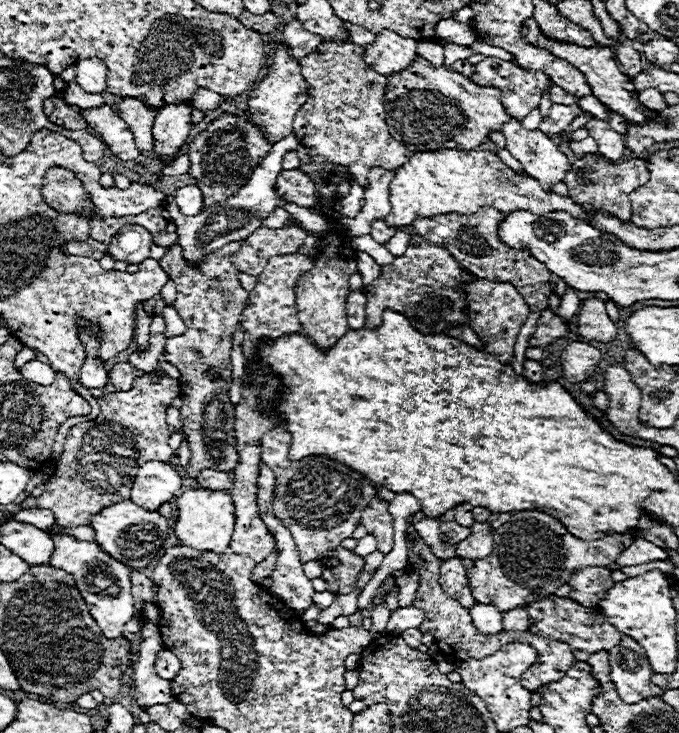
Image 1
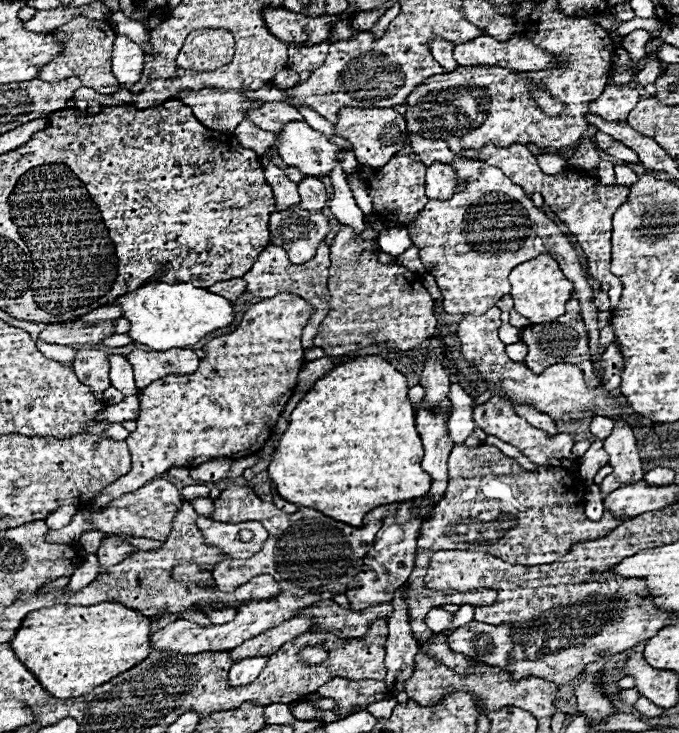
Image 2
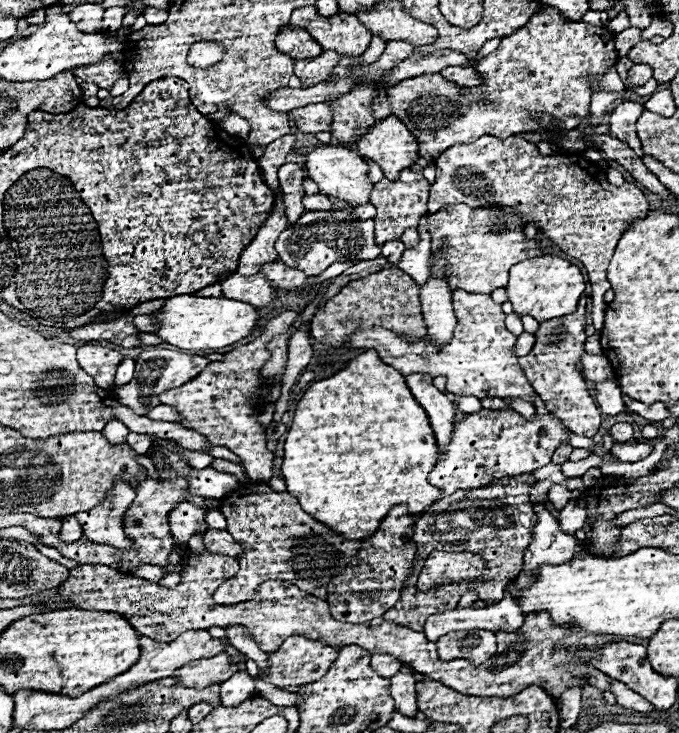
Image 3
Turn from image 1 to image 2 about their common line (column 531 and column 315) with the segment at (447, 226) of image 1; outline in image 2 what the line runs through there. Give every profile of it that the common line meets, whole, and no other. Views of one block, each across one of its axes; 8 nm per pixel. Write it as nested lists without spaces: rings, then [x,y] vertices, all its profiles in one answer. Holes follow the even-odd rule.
[[[322,240],[320,248],[316,250],[316,256],[312,260],[308,260],[306,264],[292,264],[286,256],[286,250],[280,246],[270,244],[254,262],[252,270],[244,274],[246,280],[246,292],[250,292],[256,298],[268,298],[268,296],[276,296],[278,292],[292,292],[302,296],[304,300],[308,300],[314,308],[316,314],[312,314],[312,320],[306,324],[304,332],[302,332],[302,346],[304,350],[314,348],[314,336],[318,332],[320,322],[324,320],[324,316],[328,316],[328,306],[330,306],[330,292],[328,292],[328,268],[330,268],[330,248],[328,242]]]

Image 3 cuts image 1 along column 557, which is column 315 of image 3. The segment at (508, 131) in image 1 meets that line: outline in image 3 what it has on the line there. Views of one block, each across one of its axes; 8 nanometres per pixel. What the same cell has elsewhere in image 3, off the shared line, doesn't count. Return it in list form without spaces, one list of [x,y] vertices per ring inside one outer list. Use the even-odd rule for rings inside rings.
[[[332,144],[314,146],[314,150],[306,154],[306,174],[308,174],[310,180],[314,180],[318,184],[320,194],[340,198],[340,200],[344,200],[348,204],[364,204],[364,202],[370,200],[372,182],[366,176],[368,174],[368,166],[350,148],[332,146]]]

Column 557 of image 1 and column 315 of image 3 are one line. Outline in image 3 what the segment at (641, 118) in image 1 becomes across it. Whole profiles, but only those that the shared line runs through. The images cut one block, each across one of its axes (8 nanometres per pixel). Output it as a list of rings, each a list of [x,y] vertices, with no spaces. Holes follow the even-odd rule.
[[[284,26],[280,30],[280,36],[276,36],[276,48],[294,60],[314,58],[322,52],[318,50],[316,40],[304,28],[292,28],[292,26]]]

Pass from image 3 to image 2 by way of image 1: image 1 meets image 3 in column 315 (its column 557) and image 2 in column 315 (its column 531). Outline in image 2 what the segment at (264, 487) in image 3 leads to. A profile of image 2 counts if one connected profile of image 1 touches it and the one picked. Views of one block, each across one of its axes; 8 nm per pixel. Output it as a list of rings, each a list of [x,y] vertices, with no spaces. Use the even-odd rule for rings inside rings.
[[[228,486],[226,490],[222,490],[220,498],[214,500],[212,520],[216,522],[258,520],[268,530],[268,540],[264,542],[262,550],[248,560],[236,560],[232,556],[222,560],[226,564],[220,564],[218,568],[226,568],[226,572],[222,570],[220,576],[218,570],[218,580],[228,580],[228,592],[234,592],[250,578],[260,574],[270,574],[280,584],[280,594],[272,600],[258,600],[258,602],[250,600],[240,604],[236,608],[238,610],[236,618],[228,624],[200,626],[188,620],[176,620],[176,624],[170,624],[168,628],[152,634],[152,646],[180,652],[180,654],[232,650],[244,640],[250,640],[252,636],[258,636],[294,618],[296,612],[300,612],[302,608],[344,594],[352,578],[360,572],[360,560],[368,554],[368,548],[372,548],[376,532],[382,526],[382,520],[388,514],[396,514],[396,512],[398,512],[398,502],[378,506],[366,514],[362,528],[354,528],[338,520],[332,520],[330,516],[324,516],[322,512],[312,508],[300,508],[294,514],[286,514],[280,508],[276,508],[272,502],[260,500],[250,486]],[[168,640],[176,642],[178,646],[168,646]]]

